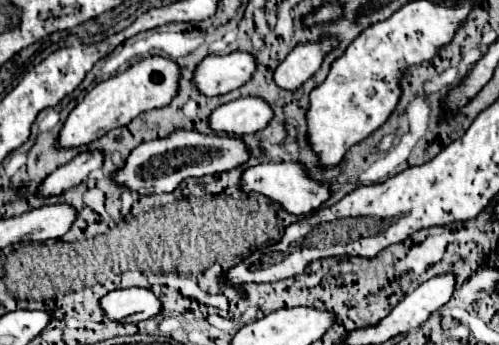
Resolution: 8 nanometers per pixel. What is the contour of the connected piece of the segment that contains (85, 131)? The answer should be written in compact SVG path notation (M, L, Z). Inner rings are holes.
M159 56L145 58L139 64L131 66L129 70L105 82L99 82L67 116L57 136L57 146L63 150L87 146L93 140L99 140L109 130L129 124L137 114L151 108L167 106L171 98L177 94L177 82L179 82L179 66L173 60Z

